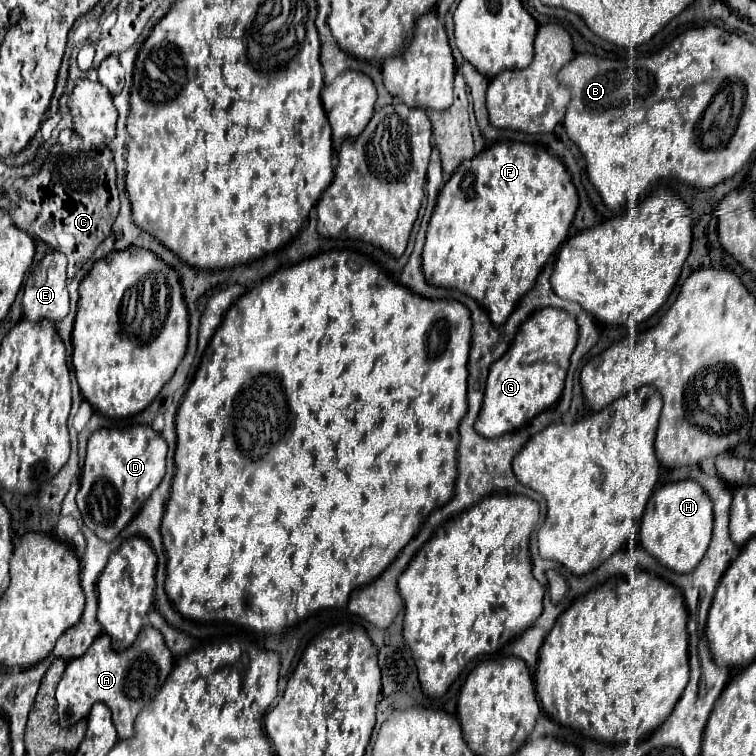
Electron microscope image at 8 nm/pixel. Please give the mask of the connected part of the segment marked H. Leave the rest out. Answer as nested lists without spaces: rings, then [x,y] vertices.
[[[684,479],[678,483],[666,483],[650,497],[642,525],[639,528],[639,542],[652,557],[676,573],[690,573],[704,557],[712,537],[712,499],[704,493],[698,481]]]

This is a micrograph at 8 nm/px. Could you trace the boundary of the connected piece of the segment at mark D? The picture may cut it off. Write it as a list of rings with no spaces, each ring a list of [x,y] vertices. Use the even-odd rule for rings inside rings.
[[[148,425],[124,429],[98,429],[88,439],[84,477],[76,495],[84,523],[104,541],[112,541],[134,519],[144,501],[166,475],[168,445]]]

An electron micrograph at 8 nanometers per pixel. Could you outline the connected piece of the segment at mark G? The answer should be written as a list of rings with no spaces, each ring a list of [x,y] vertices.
[[[540,309],[528,317],[510,349],[492,367],[484,391],[484,405],[476,421],[476,431],[488,439],[516,431],[538,413],[556,405],[562,395],[570,355],[578,345],[578,323],[562,309]]]

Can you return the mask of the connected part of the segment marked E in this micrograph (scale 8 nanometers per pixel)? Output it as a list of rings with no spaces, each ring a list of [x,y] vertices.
[[[54,251],[44,255],[44,259],[26,279],[22,295],[24,317],[28,321],[60,321],[66,317],[68,305],[66,257]]]

